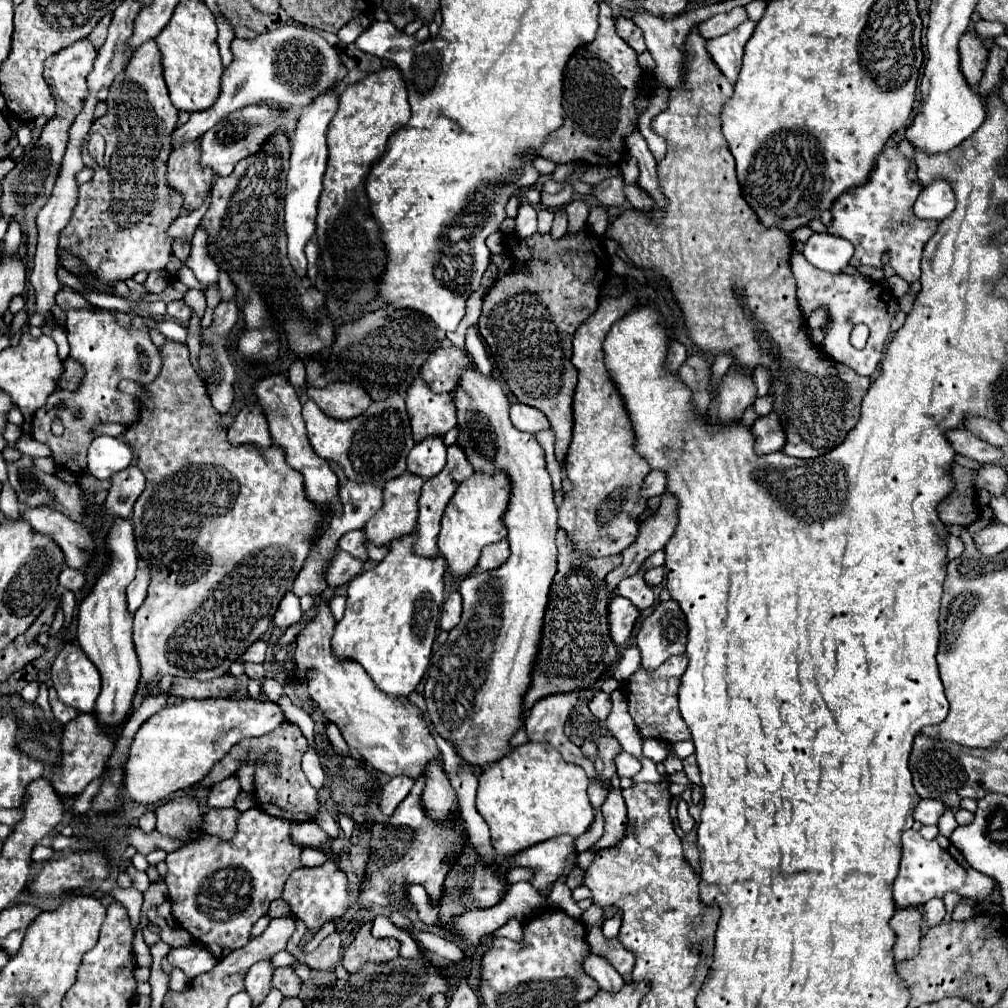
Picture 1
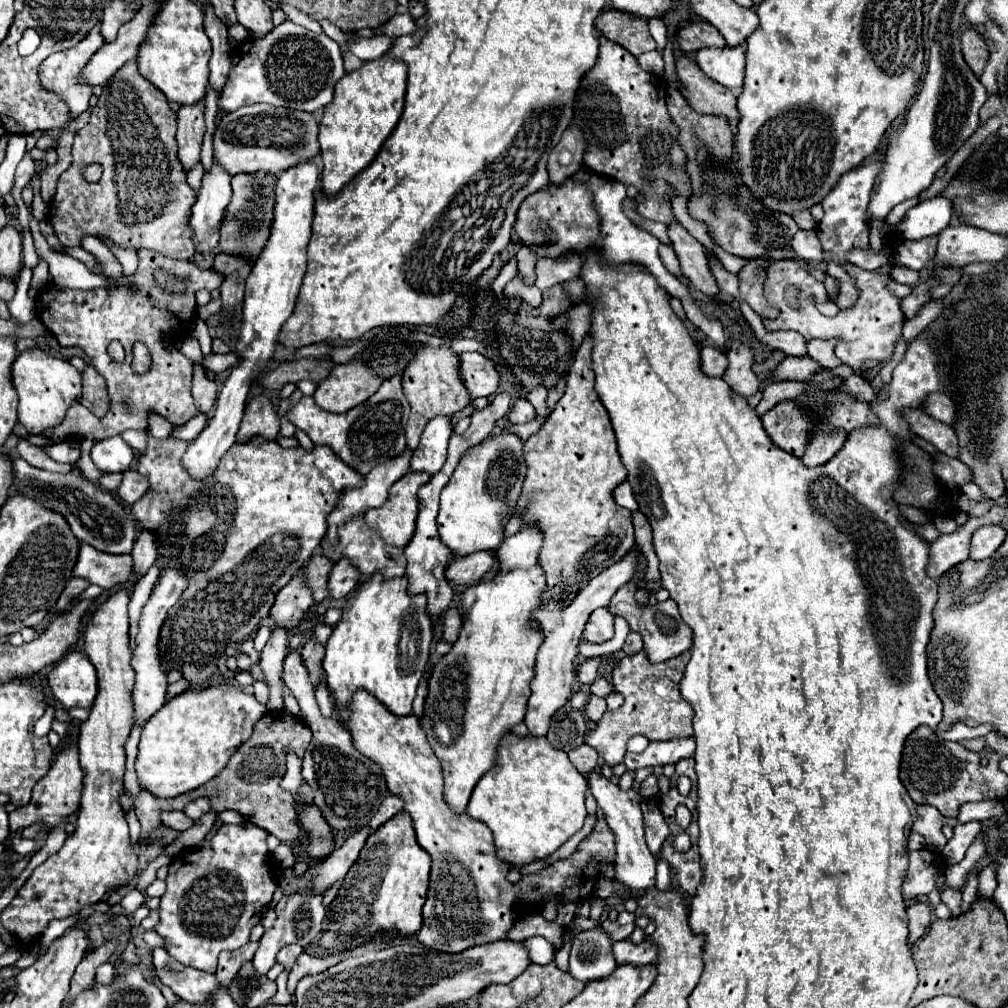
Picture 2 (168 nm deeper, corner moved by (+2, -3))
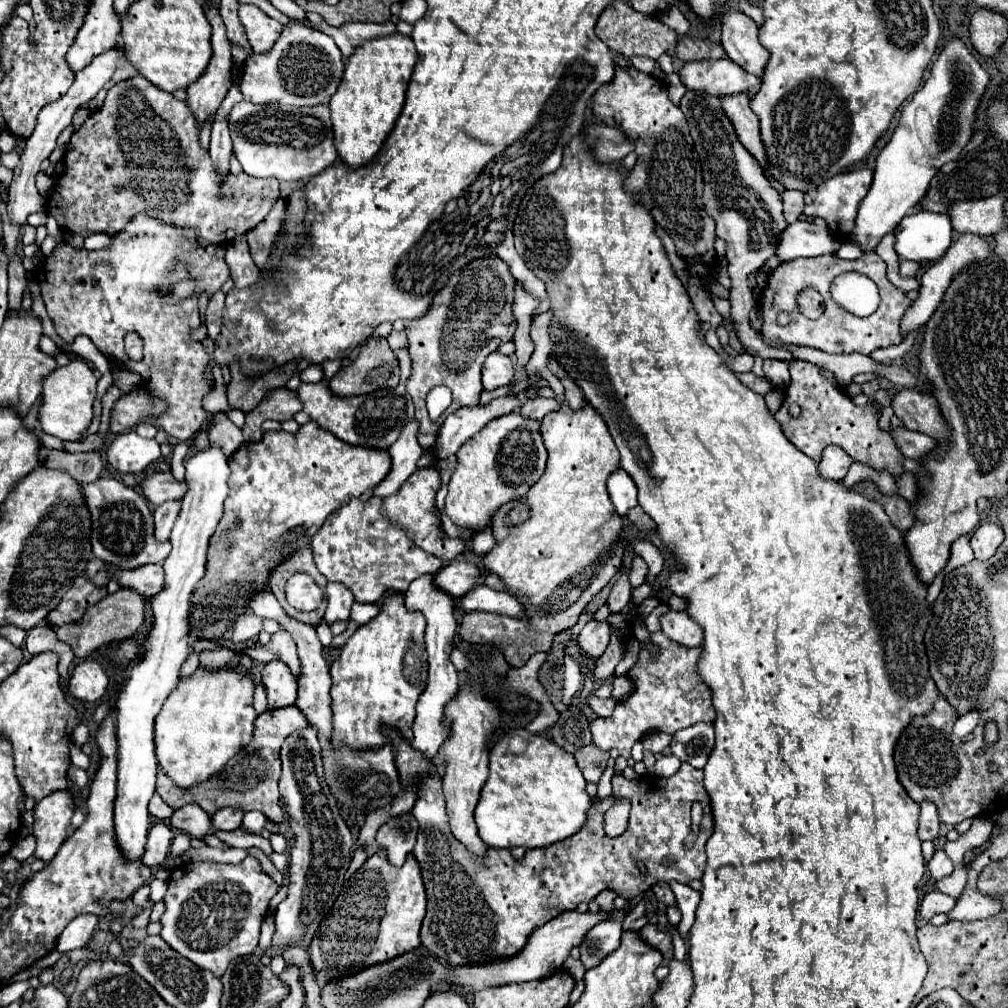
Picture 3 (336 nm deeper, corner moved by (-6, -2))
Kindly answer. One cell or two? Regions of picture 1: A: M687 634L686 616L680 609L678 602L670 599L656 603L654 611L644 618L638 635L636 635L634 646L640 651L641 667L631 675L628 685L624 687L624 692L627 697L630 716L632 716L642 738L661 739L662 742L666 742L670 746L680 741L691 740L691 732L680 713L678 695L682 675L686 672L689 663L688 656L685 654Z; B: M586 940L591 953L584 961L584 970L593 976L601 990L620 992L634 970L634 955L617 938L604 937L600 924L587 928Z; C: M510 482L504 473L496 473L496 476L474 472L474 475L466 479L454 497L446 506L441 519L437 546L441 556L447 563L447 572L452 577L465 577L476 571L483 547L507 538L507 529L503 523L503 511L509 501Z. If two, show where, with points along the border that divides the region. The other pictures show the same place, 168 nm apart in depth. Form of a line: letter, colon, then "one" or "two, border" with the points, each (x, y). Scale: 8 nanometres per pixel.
A: two, border (684, 654), (672, 655), (654, 670), (645, 670), (641, 667)
B: two, border (591, 952), (602, 957), (627, 979)
C: one

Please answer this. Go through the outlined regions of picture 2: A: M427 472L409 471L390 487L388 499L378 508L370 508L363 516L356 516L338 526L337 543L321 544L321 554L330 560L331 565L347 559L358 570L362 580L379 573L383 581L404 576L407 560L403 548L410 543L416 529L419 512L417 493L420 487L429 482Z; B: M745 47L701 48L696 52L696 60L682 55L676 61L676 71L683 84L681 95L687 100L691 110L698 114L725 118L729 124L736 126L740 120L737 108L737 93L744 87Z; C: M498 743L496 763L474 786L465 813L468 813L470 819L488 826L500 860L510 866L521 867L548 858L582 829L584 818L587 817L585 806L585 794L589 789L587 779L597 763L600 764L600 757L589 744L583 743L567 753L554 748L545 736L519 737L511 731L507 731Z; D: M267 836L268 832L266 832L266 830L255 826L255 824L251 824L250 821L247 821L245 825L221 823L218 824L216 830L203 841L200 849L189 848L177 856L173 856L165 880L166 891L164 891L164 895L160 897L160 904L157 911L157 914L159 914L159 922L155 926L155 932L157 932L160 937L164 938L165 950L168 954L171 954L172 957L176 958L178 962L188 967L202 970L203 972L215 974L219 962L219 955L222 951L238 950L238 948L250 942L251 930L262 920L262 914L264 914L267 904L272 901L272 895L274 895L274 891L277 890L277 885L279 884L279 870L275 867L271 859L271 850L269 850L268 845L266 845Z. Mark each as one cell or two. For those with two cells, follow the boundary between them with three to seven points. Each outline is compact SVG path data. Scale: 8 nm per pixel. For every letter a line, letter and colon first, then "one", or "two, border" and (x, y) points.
A: two, border (363, 516), (364, 520), (387, 543), (402, 549)
B: two, border (695, 60), (698, 68), (707, 77), (737, 92)
C: two, border (568, 753), (569, 761), (586, 779)
D: one

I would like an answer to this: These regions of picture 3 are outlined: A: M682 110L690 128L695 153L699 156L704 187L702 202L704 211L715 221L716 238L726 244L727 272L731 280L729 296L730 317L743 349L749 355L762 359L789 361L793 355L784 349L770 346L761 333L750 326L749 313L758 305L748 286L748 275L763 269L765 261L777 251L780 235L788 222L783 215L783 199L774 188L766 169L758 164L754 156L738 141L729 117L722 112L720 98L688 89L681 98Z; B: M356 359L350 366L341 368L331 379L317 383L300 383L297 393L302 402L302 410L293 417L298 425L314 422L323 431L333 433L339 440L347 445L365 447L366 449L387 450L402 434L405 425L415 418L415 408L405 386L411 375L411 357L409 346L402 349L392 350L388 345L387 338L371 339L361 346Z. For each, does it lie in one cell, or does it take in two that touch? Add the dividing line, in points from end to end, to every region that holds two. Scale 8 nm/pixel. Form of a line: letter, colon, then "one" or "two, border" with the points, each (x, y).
A: one
B: two, border (394, 350), (399, 375), (393, 388), (340, 396), (327, 386), (327, 381)

